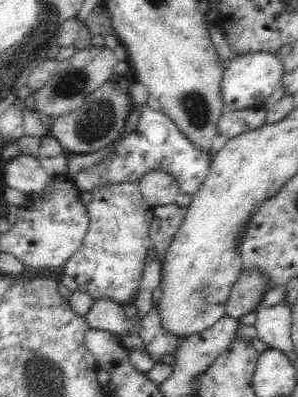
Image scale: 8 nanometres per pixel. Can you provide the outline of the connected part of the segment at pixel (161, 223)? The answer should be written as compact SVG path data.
M176 203L154 206L154 221L149 227L149 237L151 237L152 247L155 249L161 268L166 263L166 256L171 243L174 241L175 233L183 225L187 209L187 206Z

